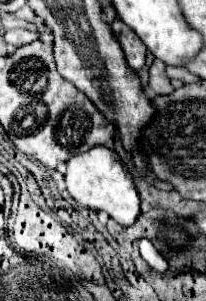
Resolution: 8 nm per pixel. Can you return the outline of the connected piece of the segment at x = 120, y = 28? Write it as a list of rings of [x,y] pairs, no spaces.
[[[115,17],[115,21],[111,23],[117,39],[121,41],[121,48],[125,53],[127,63],[139,71],[145,65],[145,57],[147,57],[147,47],[145,43],[136,35],[131,27],[127,27],[125,23],[121,23],[119,17]]]

